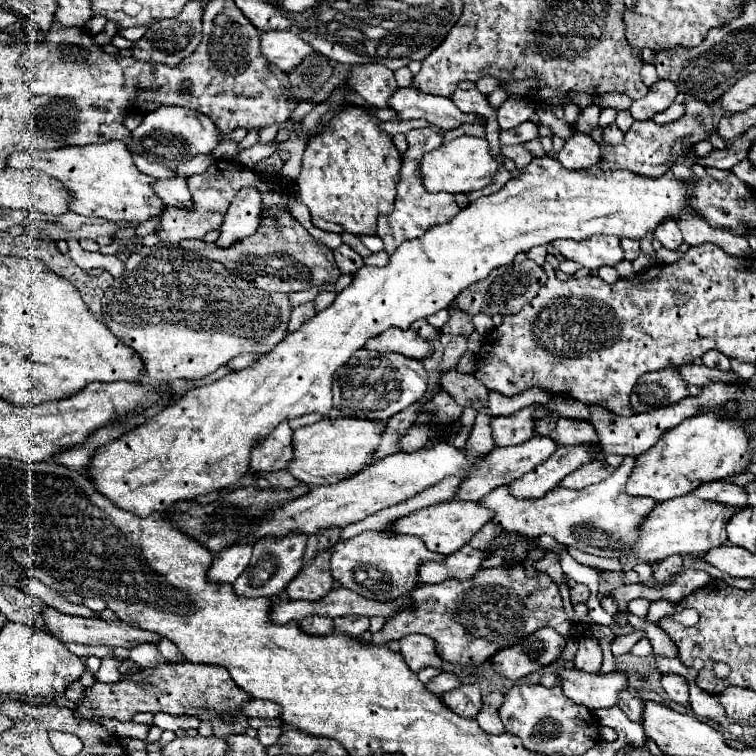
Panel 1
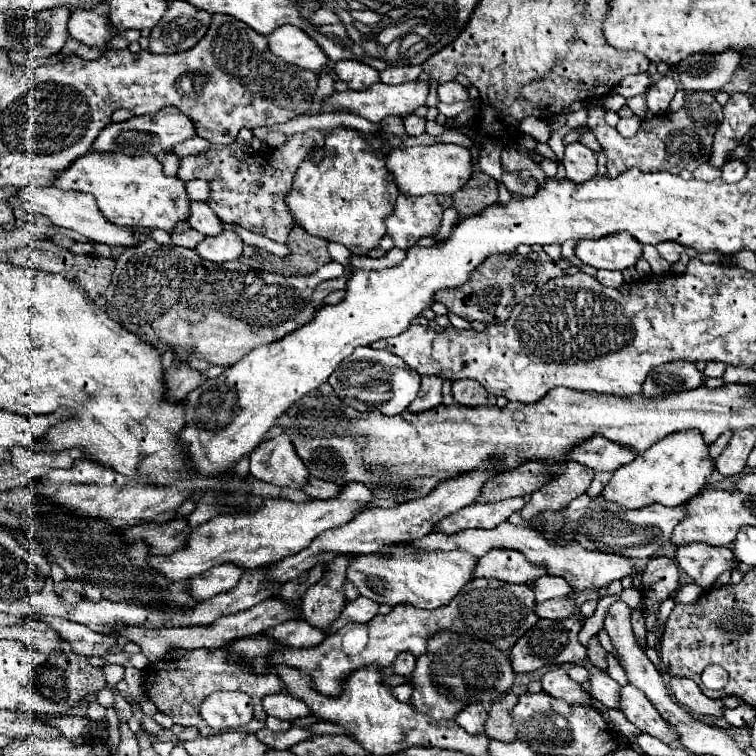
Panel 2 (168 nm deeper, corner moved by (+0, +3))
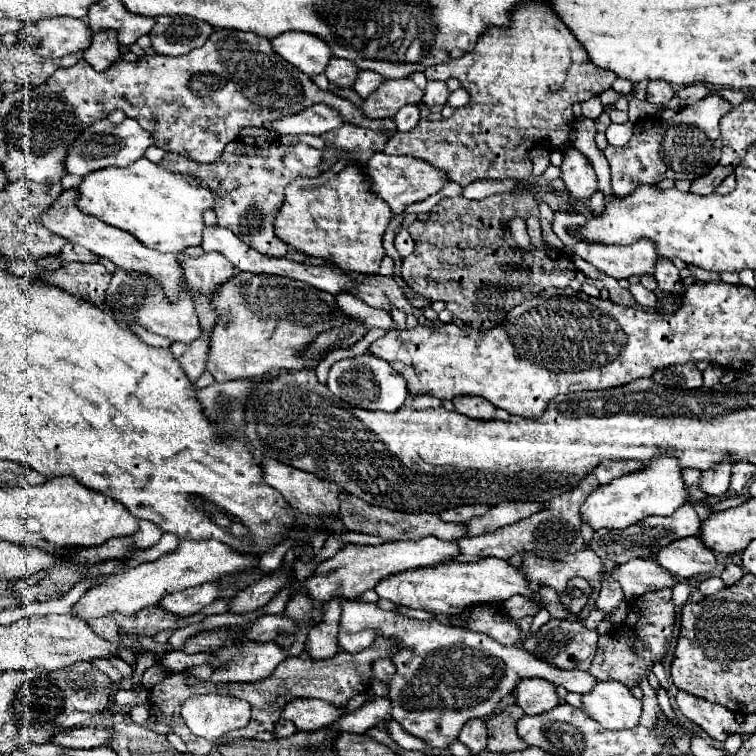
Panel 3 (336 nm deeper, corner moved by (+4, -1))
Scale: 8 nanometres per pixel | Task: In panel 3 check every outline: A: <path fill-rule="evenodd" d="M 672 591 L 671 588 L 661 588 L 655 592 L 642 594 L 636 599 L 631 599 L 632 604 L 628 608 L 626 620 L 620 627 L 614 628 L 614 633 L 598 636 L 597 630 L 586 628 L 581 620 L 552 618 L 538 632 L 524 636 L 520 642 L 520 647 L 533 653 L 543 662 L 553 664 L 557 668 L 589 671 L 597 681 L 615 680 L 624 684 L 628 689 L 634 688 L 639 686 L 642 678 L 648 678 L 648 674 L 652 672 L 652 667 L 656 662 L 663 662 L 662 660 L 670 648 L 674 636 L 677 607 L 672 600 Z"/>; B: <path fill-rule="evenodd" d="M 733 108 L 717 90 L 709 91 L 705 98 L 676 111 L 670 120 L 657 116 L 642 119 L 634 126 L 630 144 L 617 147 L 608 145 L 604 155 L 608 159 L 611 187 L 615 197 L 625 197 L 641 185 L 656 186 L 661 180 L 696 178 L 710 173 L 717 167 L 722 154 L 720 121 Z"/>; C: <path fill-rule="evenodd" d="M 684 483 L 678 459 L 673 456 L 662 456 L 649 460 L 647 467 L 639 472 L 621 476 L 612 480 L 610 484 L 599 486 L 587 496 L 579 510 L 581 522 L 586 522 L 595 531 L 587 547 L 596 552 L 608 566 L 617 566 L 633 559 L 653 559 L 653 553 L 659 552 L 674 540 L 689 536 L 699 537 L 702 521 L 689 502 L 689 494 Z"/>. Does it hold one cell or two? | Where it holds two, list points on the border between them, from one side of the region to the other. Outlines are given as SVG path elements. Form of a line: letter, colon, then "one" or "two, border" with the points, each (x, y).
A: two, border (599, 636), (588, 668), (589, 670)
B: one
C: two, border (689, 502), (678, 507), (670, 515), (649, 515), (623, 529), (601, 528), (595, 531)

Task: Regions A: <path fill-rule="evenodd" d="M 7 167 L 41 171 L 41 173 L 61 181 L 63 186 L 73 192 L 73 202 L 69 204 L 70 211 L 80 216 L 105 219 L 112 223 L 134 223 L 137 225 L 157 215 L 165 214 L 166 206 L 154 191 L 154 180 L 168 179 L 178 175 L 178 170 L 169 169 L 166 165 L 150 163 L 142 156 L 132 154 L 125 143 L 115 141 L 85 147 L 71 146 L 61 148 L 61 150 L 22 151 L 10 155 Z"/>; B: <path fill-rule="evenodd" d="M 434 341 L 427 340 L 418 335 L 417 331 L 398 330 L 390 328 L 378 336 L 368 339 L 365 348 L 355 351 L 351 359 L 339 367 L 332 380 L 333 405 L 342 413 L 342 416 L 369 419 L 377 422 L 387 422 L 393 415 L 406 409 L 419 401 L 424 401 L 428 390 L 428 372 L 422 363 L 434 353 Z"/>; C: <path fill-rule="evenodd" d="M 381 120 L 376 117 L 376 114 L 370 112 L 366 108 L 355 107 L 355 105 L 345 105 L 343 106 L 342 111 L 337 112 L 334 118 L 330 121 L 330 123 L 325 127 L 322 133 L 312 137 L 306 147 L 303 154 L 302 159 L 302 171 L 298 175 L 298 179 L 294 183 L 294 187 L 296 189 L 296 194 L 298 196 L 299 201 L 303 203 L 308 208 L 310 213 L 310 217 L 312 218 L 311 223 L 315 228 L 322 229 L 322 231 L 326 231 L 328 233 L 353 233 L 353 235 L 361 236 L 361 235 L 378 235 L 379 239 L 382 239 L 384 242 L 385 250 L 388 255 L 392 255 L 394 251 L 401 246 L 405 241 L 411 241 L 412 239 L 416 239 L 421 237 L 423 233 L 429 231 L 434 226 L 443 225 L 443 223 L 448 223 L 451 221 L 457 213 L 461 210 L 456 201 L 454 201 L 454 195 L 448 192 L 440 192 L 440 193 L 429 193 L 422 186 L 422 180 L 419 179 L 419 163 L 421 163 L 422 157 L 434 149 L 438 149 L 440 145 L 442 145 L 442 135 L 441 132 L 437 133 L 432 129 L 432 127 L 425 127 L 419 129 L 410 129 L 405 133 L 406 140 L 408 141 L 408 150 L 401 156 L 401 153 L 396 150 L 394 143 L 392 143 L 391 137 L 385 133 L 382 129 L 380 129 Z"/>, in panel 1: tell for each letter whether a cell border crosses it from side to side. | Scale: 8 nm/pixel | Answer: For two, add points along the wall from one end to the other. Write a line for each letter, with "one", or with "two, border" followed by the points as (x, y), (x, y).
A: two, border (132, 154), (135, 165), (154, 179)
B: two, border (365, 348), (379, 352), (397, 352), (421, 362)
C: two, border (402, 156), (392, 210), (382, 214), (376, 220), (377, 233)

